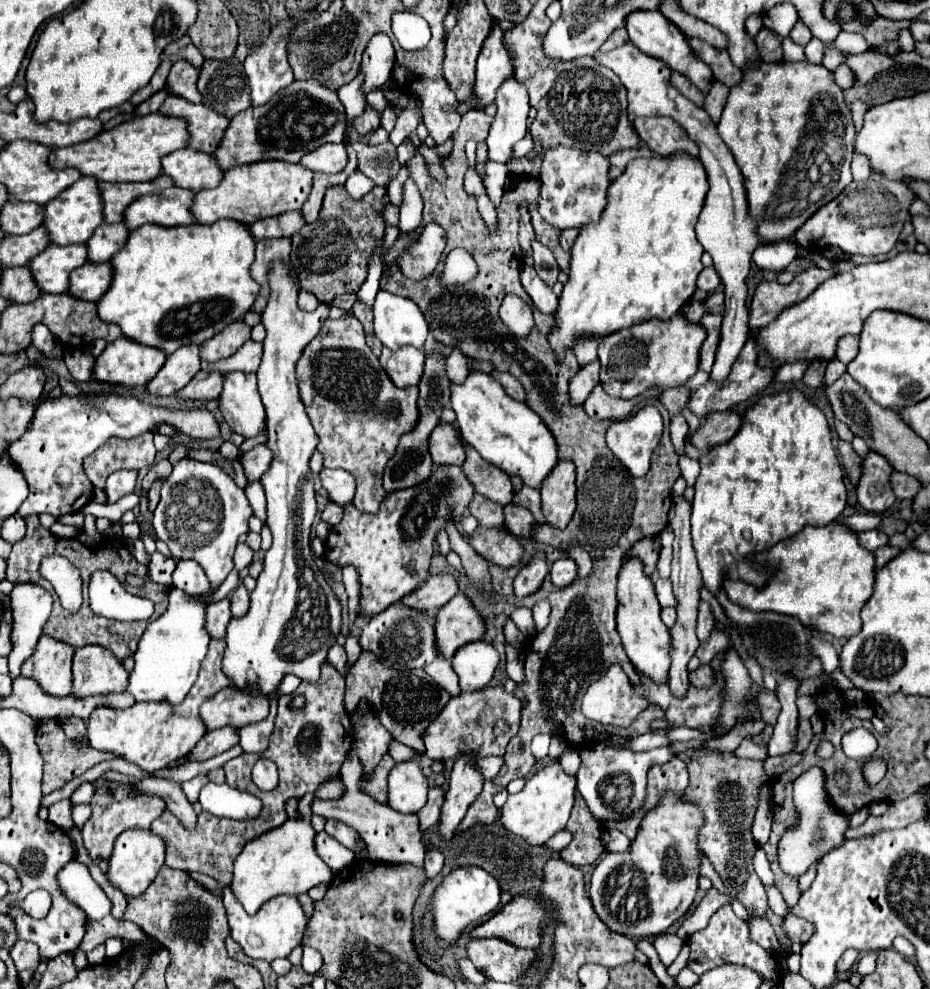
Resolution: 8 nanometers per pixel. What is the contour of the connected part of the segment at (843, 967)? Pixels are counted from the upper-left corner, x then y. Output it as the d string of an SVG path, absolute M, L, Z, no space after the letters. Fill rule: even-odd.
M846 950L846 952L842 954L842 958L838 960L838 972L850 970L856 960L858 960L858 952L856 952L856 950Z

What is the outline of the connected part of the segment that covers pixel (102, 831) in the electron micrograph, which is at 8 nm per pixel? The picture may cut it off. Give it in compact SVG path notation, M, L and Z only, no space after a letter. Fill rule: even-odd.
M100 776L92 780L94 784L94 796L92 796L92 816L86 820L82 828L82 838L84 838L84 848L88 850L90 858L94 864L100 864L100 860L108 858L112 854L114 840L128 828L148 828L154 818L158 818L166 810L166 802L160 796L152 794L136 794L136 784L134 782L116 782L108 780L106 776ZM94 838L94 840L88 840Z

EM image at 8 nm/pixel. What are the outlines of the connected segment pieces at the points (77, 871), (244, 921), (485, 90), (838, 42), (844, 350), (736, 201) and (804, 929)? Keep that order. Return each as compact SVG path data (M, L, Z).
M78 860L66 864L66 868L58 872L58 884L62 886L62 894L78 904L90 920L102 920L112 912L112 902L94 882L86 864Z
M230 886L224 888L222 898L224 898L224 906L226 906L226 918L230 924L230 936L234 938L234 942L238 942L242 946L242 950L248 958L272 962L274 958L286 958L296 946L300 946L304 932L308 928L308 916L304 914L296 896L272 898L270 902L262 904L262 908L254 916L244 912L242 904L236 900Z
M494 18L492 32L486 38L478 56L474 94L478 94L478 100L484 106L492 104L498 86L502 86L512 76L514 76L514 56L504 46L504 32L500 28L500 22Z
M840 32L838 38L834 40L834 46L846 54L862 54L870 48L860 32Z
M858 336L842 338L842 342L838 342L838 348L836 348L836 358L840 362L848 364L858 354L858 344L860 344L860 338Z
M634 44L614 48L606 54L598 52L594 54L594 58L598 64L618 74L620 82L626 86L630 120L634 120L634 116L668 116L676 120L700 148L700 160L708 174L710 192L706 196L702 214L696 224L696 236L700 244L704 246L704 250L712 256L714 268L722 278L724 294L726 294L722 336L720 336L720 346L716 352L716 362L712 366L710 378L714 382L724 382L724 378L730 374L732 364L736 362L748 338L750 312L746 306L746 276L750 272L750 254L758 246L758 236L754 234L754 222L750 222L750 216L746 214L746 190L742 186L742 174L728 146L718 136L716 124L706 114L706 110L690 102L688 98L684 98L682 94L678 94L678 90L670 86L670 70L666 70L666 66L662 66L660 62L654 62L652 58L646 58L646 54L642 54Z
M788 914L788 916L782 920L782 930L784 930L784 934L788 936L790 942L804 944L804 942L810 938L810 934L814 932L814 926L812 926L810 922L794 916L794 914Z

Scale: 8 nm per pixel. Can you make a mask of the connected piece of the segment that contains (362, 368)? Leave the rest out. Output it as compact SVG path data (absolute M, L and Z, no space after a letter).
M348 314L344 320L326 320L322 324L322 330L318 336L304 348L302 358L296 366L296 378L300 386L300 398L306 406L306 414L310 410L310 420L320 436L318 452L324 458L324 468L342 468L348 470L356 478L356 496L352 504L362 512L374 512L378 510L382 498L386 492L382 490L382 474L384 466L390 460L390 454L394 454L394 446L398 444L398 438L414 426L414 418L418 418L416 400L418 400L418 388L396 388L388 374L380 368L378 358L370 352L370 348L364 342L364 330L362 324Z

